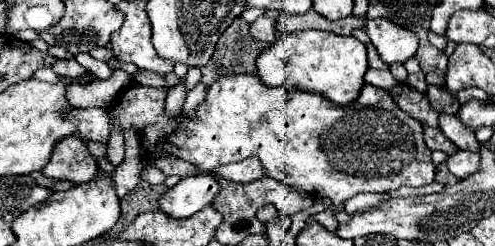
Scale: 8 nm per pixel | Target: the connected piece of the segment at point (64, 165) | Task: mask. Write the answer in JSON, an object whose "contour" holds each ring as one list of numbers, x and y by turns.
{"contour":[[63,137,55,143,51,159,41,169,41,173,51,179,65,179,71,183,87,183,97,171,97,161,81,137]]}

